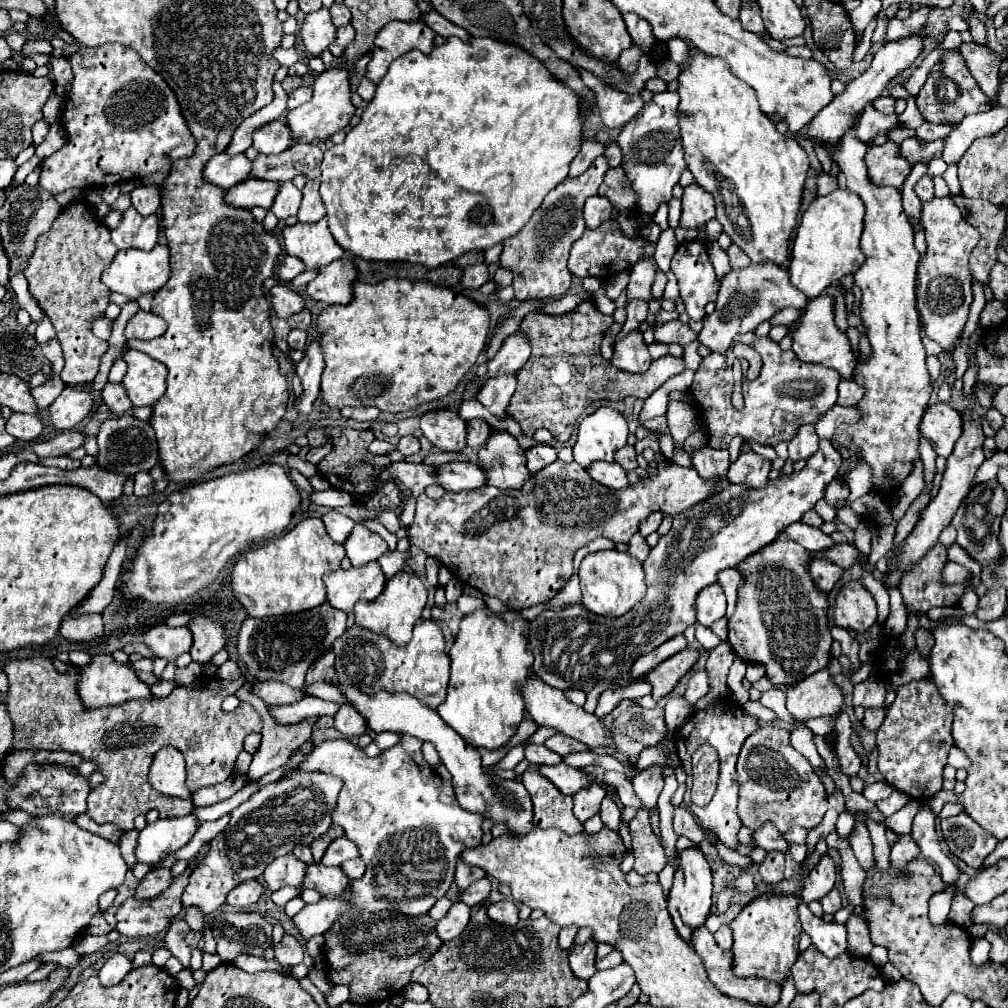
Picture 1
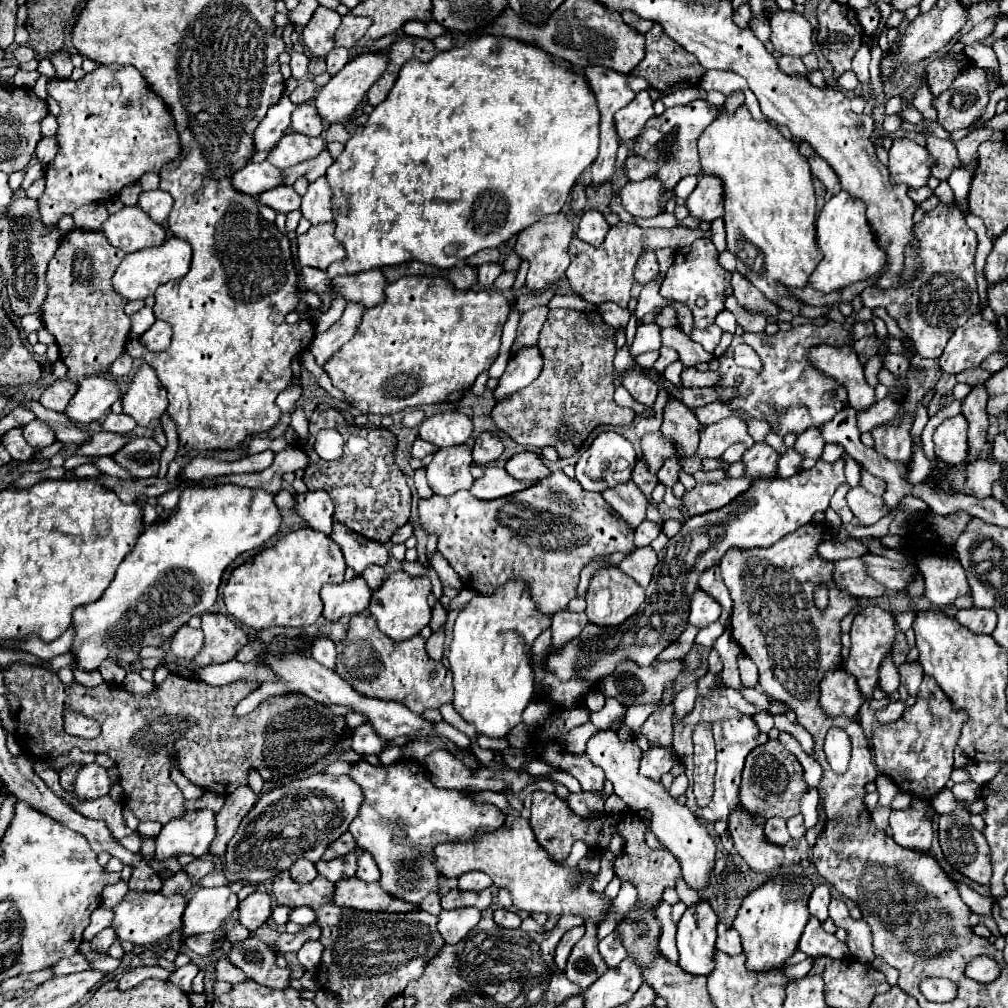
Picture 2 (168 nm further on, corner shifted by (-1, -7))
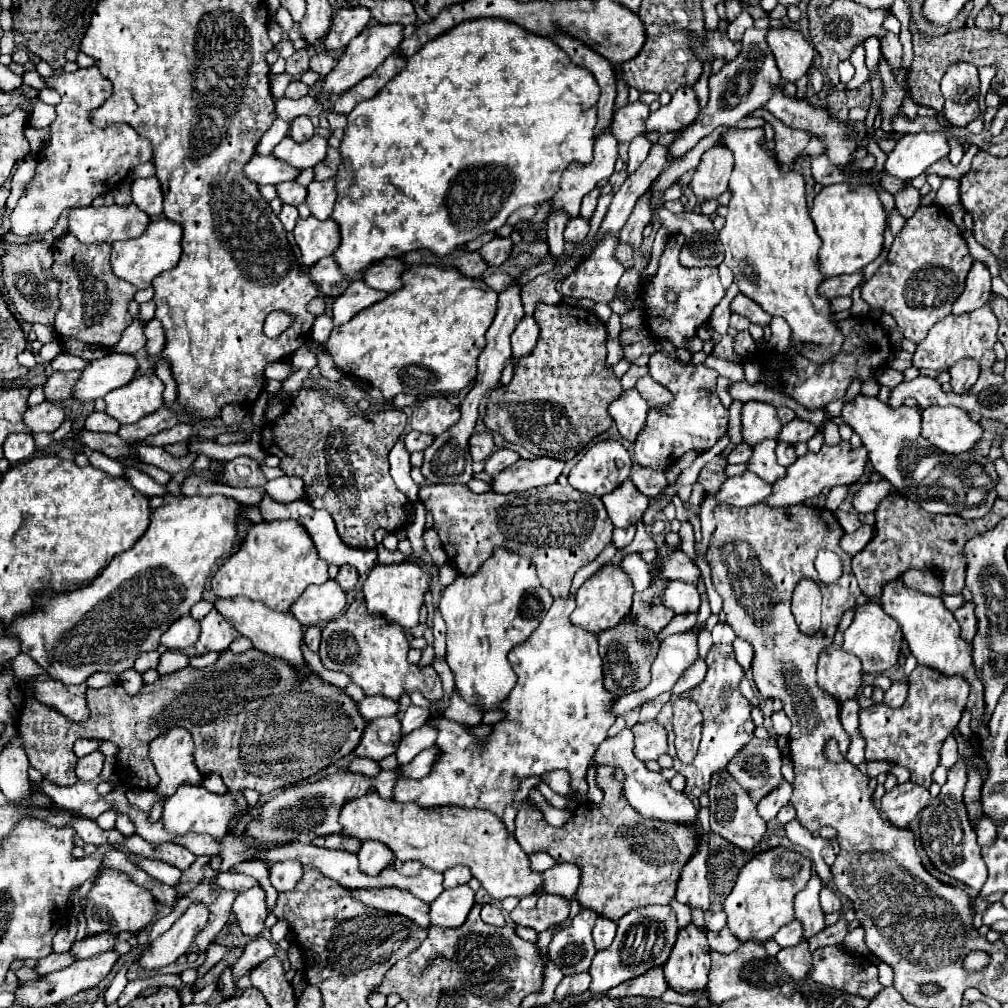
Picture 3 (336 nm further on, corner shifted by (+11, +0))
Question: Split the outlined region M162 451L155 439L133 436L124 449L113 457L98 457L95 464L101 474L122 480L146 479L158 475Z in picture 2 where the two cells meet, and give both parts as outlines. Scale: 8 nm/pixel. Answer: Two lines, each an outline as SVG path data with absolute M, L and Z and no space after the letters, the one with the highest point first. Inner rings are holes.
M133 436L130 444L113 456L113 461L126 468L134 479L146 479L158 475L162 451L155 439Z
M98 457L96 460L96 466L101 474L120 478L122 480L132 480L133 475L130 474L126 468L121 467L117 462L113 461L113 457Z

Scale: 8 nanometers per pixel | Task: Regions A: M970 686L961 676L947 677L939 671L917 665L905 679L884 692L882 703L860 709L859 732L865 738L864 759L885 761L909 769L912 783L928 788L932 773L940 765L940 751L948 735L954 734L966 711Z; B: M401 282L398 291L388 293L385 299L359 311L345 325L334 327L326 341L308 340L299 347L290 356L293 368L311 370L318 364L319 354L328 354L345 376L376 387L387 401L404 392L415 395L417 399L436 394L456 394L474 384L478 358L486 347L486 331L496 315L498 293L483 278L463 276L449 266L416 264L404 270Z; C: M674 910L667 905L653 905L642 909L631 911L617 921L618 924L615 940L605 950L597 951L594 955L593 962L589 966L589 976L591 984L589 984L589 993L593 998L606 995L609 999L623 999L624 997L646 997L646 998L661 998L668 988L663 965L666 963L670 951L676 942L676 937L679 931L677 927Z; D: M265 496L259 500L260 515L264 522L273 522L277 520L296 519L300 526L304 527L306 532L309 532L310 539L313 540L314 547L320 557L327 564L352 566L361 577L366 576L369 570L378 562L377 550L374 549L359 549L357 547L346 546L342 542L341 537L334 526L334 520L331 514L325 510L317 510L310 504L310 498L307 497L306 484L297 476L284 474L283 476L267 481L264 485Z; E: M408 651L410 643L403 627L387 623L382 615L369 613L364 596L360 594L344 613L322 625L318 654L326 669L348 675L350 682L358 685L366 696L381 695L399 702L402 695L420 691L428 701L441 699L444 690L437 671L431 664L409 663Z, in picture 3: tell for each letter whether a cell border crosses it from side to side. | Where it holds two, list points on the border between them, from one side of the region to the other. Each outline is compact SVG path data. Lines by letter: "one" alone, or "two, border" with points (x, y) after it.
A: two, border (906, 679), (908, 691), (899, 706), (893, 708), (885, 705), (882, 701)
B: one
C: two, border (661, 966), (652, 966), (642, 974), (613, 986), (604, 994)
D: two, border (266, 494), (279, 502), (289, 502), (298, 499), (305, 499), (309, 502)
E: one

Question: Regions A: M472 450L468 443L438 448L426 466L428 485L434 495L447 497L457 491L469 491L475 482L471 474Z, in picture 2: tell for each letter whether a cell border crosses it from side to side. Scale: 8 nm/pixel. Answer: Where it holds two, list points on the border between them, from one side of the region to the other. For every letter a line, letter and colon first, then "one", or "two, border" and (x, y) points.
A: one

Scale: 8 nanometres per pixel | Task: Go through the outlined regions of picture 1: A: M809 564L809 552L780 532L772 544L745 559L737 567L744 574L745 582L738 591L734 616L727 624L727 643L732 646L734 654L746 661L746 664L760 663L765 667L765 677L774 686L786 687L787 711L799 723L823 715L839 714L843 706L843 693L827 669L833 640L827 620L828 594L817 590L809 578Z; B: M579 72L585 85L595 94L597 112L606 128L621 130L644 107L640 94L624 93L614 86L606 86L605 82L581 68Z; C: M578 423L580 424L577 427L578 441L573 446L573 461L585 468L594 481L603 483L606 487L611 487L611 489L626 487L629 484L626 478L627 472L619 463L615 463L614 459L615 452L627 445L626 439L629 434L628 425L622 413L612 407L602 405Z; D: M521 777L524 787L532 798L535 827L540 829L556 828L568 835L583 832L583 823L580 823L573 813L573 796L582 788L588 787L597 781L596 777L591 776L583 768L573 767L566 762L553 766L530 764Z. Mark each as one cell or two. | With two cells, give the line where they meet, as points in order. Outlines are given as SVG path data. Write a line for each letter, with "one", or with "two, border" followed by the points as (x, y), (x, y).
A: two, border (826, 668), (820, 668), (786, 687)
B: one
C: two, border (614, 462), (594, 460), (585, 468)
D: two, border (541, 766), (538, 770), (542, 774), (564, 794), (572, 796)

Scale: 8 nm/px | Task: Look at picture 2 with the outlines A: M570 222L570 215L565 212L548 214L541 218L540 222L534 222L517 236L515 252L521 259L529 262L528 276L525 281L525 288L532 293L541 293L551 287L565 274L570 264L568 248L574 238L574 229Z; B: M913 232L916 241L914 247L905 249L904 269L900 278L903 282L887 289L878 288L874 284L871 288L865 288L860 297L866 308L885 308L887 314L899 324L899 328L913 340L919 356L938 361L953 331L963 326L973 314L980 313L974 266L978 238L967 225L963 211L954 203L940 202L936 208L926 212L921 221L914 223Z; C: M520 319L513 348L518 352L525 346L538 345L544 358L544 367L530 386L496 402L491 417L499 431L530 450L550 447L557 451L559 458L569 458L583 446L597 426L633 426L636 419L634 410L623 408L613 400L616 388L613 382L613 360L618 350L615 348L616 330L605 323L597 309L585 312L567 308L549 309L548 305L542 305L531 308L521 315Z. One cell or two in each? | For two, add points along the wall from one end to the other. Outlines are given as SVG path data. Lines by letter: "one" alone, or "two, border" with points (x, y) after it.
A: one
B: one
C: two, border (550, 309), (538, 334), (538, 344)

